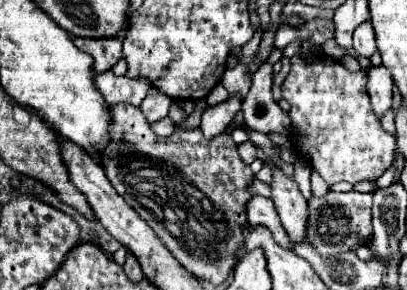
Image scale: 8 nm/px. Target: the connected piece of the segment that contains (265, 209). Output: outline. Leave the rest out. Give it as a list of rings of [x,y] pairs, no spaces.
[[[253,197],[253,201],[249,201],[249,211],[247,211],[249,223],[251,225],[263,225],[267,229],[271,229],[271,235],[275,237],[275,241],[279,245],[283,245],[283,249],[290,250],[291,241],[287,235],[287,231],[283,229],[279,215],[275,213],[273,201],[265,199],[265,197]]]

